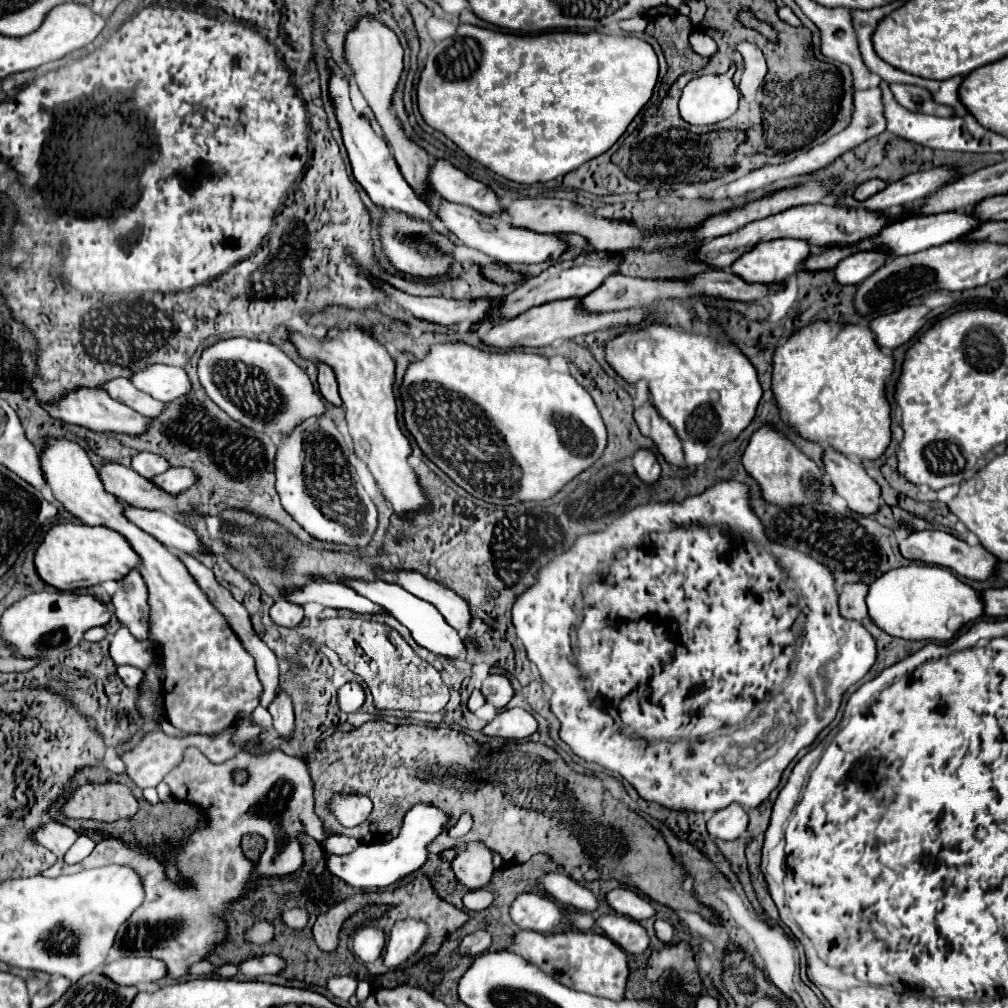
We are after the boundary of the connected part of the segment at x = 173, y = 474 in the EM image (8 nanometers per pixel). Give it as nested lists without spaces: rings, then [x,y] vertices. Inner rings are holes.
[[[168,468],[168,472],[152,476],[150,482],[168,494],[178,494],[196,482],[196,474],[190,468]]]

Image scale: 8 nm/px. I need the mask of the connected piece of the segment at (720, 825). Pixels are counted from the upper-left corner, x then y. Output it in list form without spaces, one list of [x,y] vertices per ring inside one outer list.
[[[740,804],[718,810],[708,820],[708,832],[720,840],[736,840],[748,826],[748,814]]]

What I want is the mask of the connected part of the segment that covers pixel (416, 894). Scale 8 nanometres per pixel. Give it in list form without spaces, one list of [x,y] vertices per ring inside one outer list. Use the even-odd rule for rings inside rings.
[[[418,876],[418,878],[414,878],[412,882],[408,882],[408,884],[400,886],[400,888],[396,888],[396,890],[392,890],[392,892],[376,892],[374,898],[376,898],[376,904],[392,904],[392,906],[394,906],[394,908],[384,916],[384,924],[394,924],[396,920],[404,920],[404,918],[422,918],[422,920],[428,924],[430,934],[428,934],[428,940],[424,942],[424,946],[422,946],[420,952],[418,952],[420,956],[436,954],[438,948],[442,946],[444,938],[446,938],[448,934],[452,934],[454,930],[458,930],[460,926],[464,926],[464,924],[468,922],[468,918],[470,918],[468,912],[462,912],[462,910],[454,908],[452,904],[448,904],[446,900],[442,900],[442,898],[434,892],[430,880],[426,880],[426,876]]]

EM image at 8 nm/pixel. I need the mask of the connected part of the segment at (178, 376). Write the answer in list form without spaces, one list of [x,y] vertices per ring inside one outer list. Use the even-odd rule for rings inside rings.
[[[154,364],[134,374],[132,384],[138,390],[148,392],[152,398],[162,402],[172,402],[180,396],[186,396],[188,390],[192,390],[192,382],[182,368],[164,364]]]

